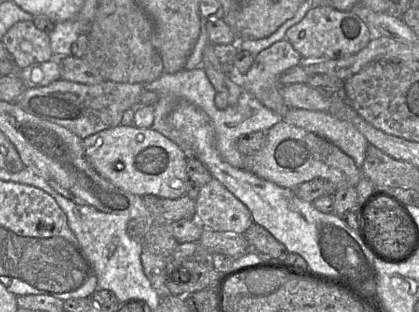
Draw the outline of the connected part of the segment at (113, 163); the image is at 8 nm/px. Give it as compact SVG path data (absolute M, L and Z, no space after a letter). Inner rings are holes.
M118 125L82 140L92 167L116 187L140 197L151 195L177 199L186 195L188 155L177 144L152 128Z

